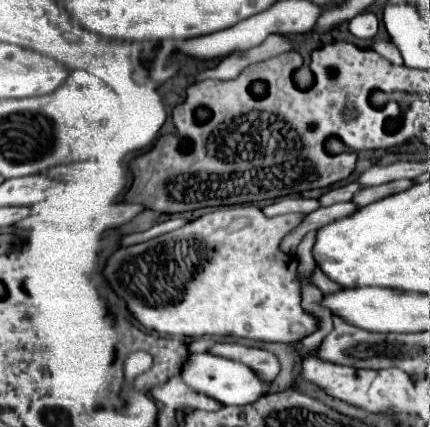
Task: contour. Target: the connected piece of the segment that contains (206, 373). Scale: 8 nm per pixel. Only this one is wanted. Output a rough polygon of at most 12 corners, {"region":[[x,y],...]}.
{"region":[[190,354],[180,380],[222,406],[264,396],[244,364]]}

